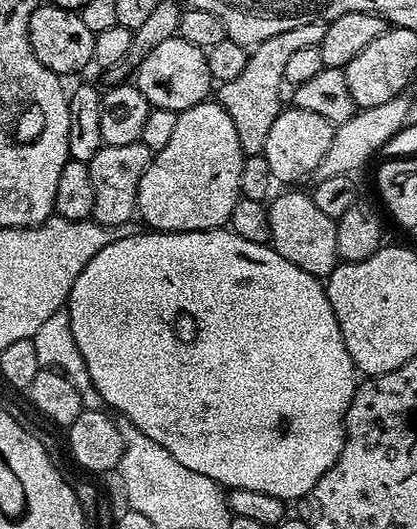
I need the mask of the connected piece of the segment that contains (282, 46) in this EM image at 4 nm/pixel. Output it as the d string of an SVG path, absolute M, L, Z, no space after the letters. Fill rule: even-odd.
M311 23L297 25L295 29L286 29L286 33L274 33L274 37L266 37L266 41L256 44L248 53L248 64L234 81L219 84L218 102L226 113L230 113L230 121L234 121L234 130L238 133L238 145L242 145L245 156L263 155L266 136L278 121L282 104L280 90L286 87L284 74L290 56L298 49L319 47L322 37L326 37L327 23Z

